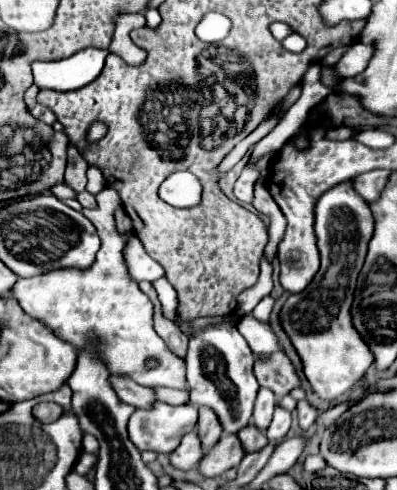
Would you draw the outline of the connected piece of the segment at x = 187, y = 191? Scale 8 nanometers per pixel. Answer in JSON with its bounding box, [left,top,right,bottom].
[159,171,203,209]

